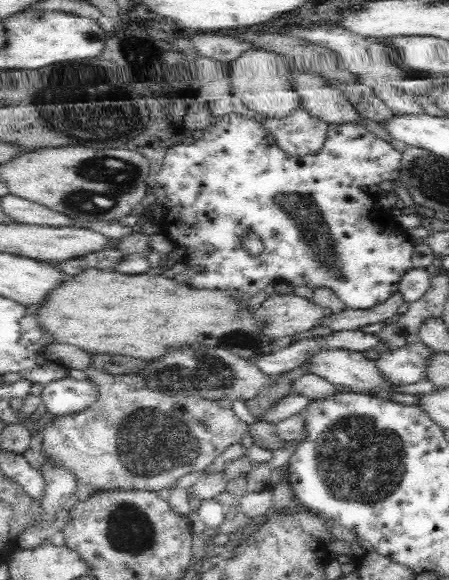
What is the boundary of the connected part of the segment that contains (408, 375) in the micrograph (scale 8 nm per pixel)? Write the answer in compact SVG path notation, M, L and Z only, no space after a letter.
M418 341L400 350L380 352L380 356L373 361L379 374L390 379L396 386L414 384L424 378L424 361L431 352L432 350Z

